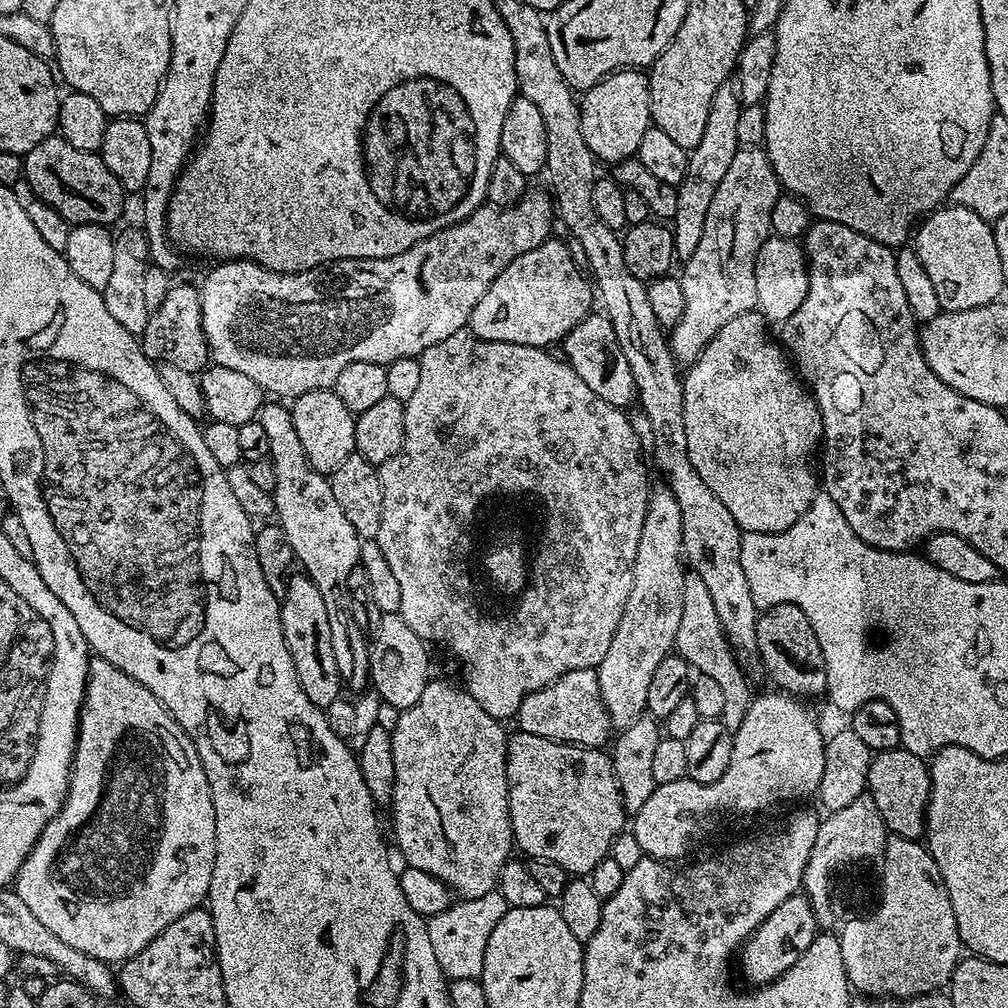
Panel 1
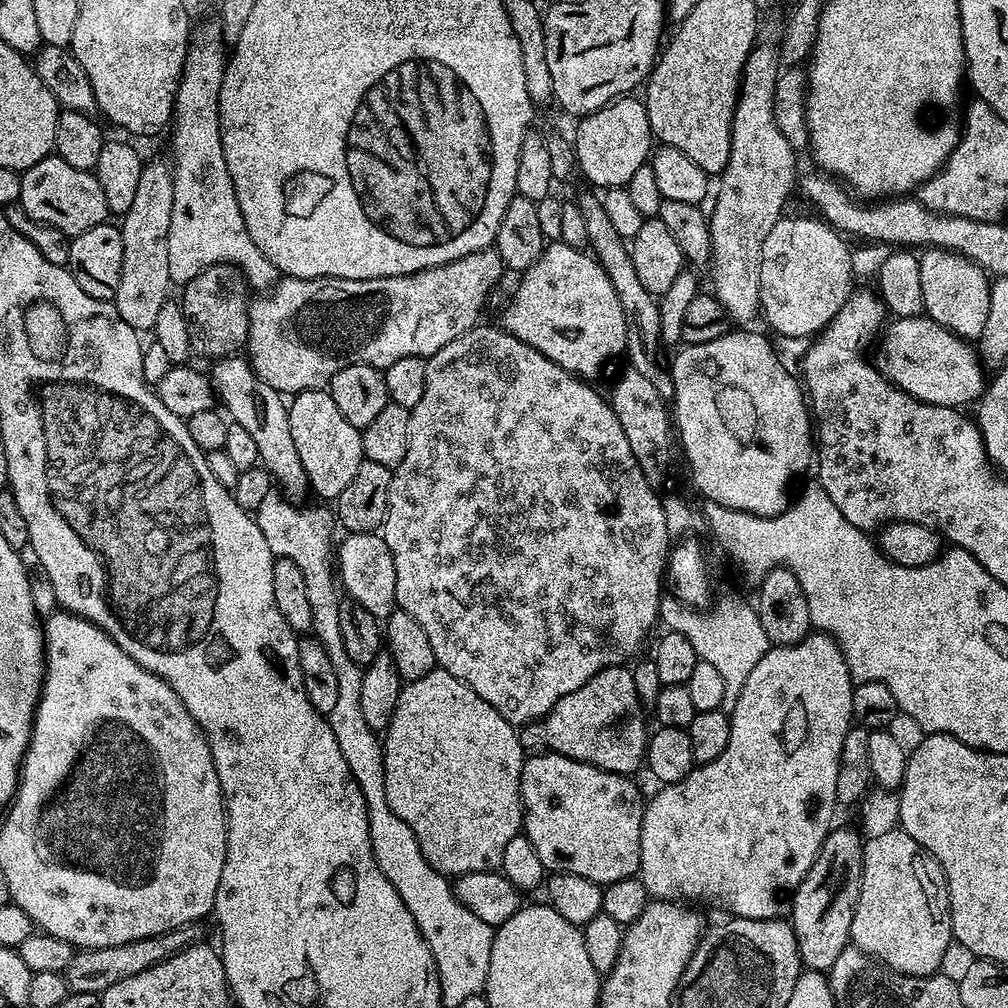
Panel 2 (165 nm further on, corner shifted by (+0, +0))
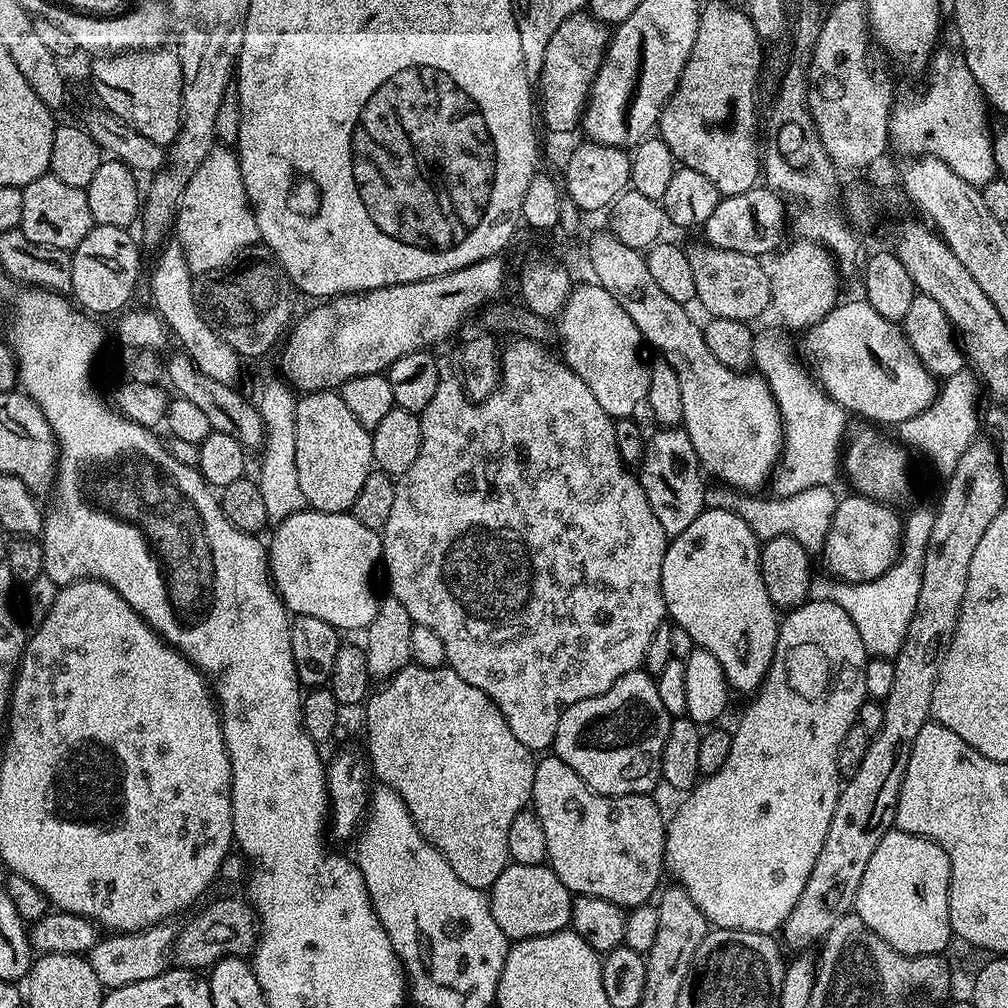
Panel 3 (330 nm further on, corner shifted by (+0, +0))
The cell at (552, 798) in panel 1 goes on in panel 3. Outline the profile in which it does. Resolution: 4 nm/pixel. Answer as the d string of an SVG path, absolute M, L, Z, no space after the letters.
M555 754L537 759L530 804L546 830L547 863L569 892L606 898L625 910L647 904L657 895L660 875L666 872L666 816L652 799L648 794L603 796L586 786Z

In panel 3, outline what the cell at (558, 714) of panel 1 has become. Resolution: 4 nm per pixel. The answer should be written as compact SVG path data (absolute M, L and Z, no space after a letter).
M643 670L627 672L606 694L574 702L564 709L558 722L554 754L598 794L652 794L656 784L661 783L662 746L666 746L666 734L670 734L673 719L666 706L662 706L655 679Z

